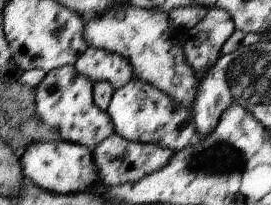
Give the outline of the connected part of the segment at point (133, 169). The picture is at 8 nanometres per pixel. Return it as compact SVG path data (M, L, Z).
M116 134L109 136L91 149L92 158L96 162L96 172L98 172L99 189L120 186L129 182L136 182L148 174L158 172L160 168L168 166L170 158L176 151L158 146L152 143L132 142Z

